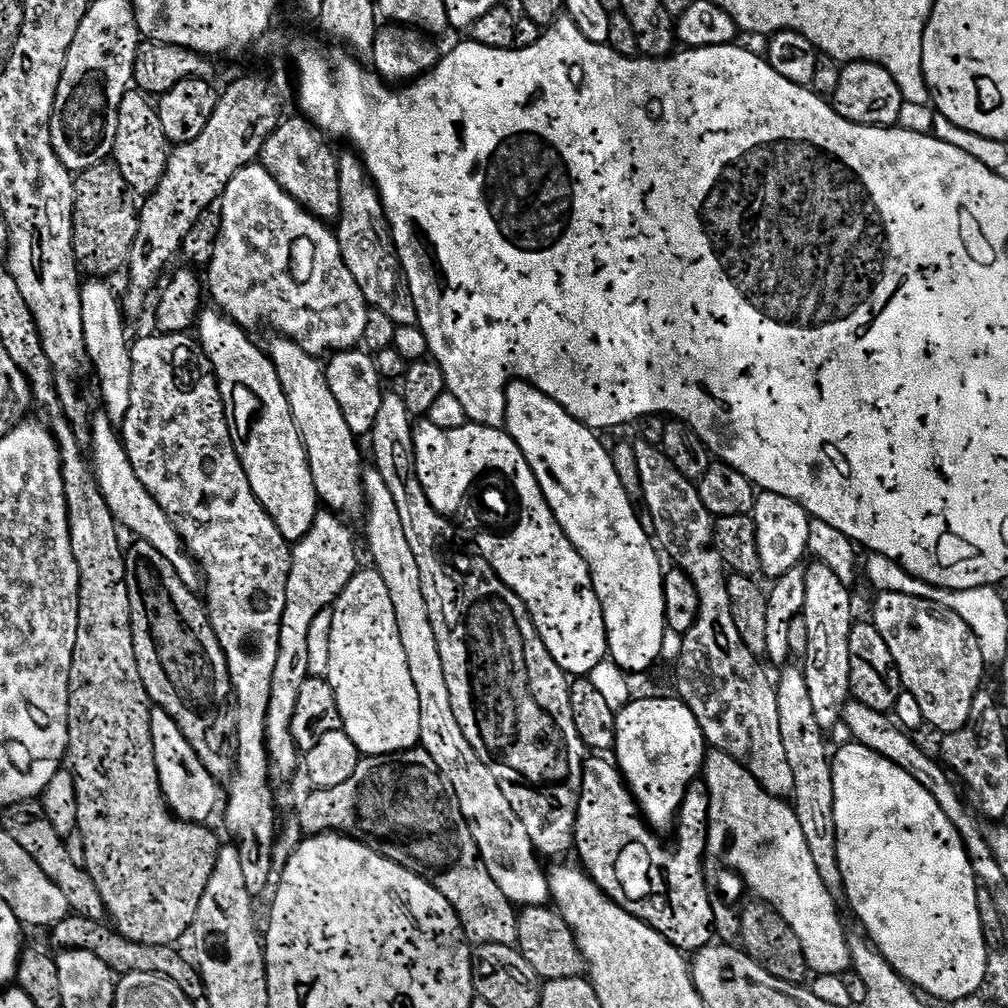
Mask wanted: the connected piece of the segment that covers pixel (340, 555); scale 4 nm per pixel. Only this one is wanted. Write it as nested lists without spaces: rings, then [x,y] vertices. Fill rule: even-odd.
[[[321,510],[317,512],[314,526],[301,540],[291,545],[292,565],[290,566],[290,578],[286,582],[286,610],[282,610],[282,630],[278,638],[278,662],[274,666],[274,679],[270,682],[270,710],[266,716],[266,740],[268,742],[268,755],[272,771],[277,777],[288,780],[296,772],[296,767],[301,767],[302,753],[294,740],[294,710],[298,707],[298,693],[302,686],[309,680],[310,670],[310,626],[314,618],[322,614],[322,610],[331,608],[336,600],[350,586],[350,578],[354,578],[361,567],[360,556],[356,553],[356,536],[345,517],[331,511]]]

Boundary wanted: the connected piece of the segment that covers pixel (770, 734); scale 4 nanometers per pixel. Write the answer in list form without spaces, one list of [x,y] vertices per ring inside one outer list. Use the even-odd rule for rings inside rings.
[[[636,444],[636,453],[638,454],[638,471],[642,477],[642,494],[644,495],[643,507],[648,508],[648,512],[652,515],[651,527],[654,529],[655,539],[658,541],[659,547],[673,560],[675,567],[679,571],[686,573],[690,578],[690,582],[694,582],[694,590],[698,590],[698,610],[696,611],[696,621],[694,626],[688,632],[683,633],[684,641],[682,642],[682,652],[678,661],[678,668],[680,668],[680,677],[676,680],[676,688],[679,695],[682,697],[684,703],[690,706],[690,710],[694,714],[694,718],[698,718],[698,724],[704,731],[704,736],[707,743],[711,745],[717,752],[725,752],[730,754],[738,761],[745,770],[749,772],[760,785],[768,791],[771,796],[778,796],[781,798],[788,798],[793,795],[795,790],[793,771],[790,770],[790,764],[787,762],[787,754],[785,751],[785,743],[782,742],[781,727],[778,726],[778,698],[776,697],[776,686],[773,677],[768,677],[768,672],[763,668],[761,661],[754,654],[746,648],[742,642],[742,637],[738,634],[738,629],[734,626],[734,617],[731,613],[730,593],[727,590],[728,576],[726,575],[726,567],[722,558],[720,557],[719,550],[713,546],[713,525],[714,518],[706,510],[706,506],[702,506],[702,498],[700,497],[700,489],[693,481],[687,480],[683,474],[678,470],[678,466],[674,466],[674,462],[670,462],[670,458],[664,453],[663,447],[652,444]]]

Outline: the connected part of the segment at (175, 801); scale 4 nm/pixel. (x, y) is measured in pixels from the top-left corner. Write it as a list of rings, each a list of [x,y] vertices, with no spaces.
[[[153,707],[152,737],[154,738],[154,762],[158,766],[158,778],[169,808],[185,820],[207,825],[208,819],[215,814],[216,807],[218,807],[217,812],[221,807],[221,785],[210,774],[210,770],[206,770],[194,746],[190,746],[186,734],[178,728],[178,722],[162,708]]]

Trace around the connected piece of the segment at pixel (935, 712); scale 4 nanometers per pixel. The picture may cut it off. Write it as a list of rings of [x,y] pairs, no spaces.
[[[882,592],[875,598],[877,600],[872,608],[870,623],[878,630],[878,634],[882,634],[886,646],[890,646],[890,654],[894,654],[903,691],[912,694],[915,701],[919,703],[925,725],[928,728],[937,728],[940,734],[962,730],[962,726],[968,724],[970,706],[974,706],[974,698],[982,690],[983,684],[980,683],[983,682],[984,671],[986,671],[982,646],[978,646],[978,638],[974,638],[974,630],[970,630],[970,626],[966,626],[966,622],[962,622],[958,614],[929,600],[897,592]]]

